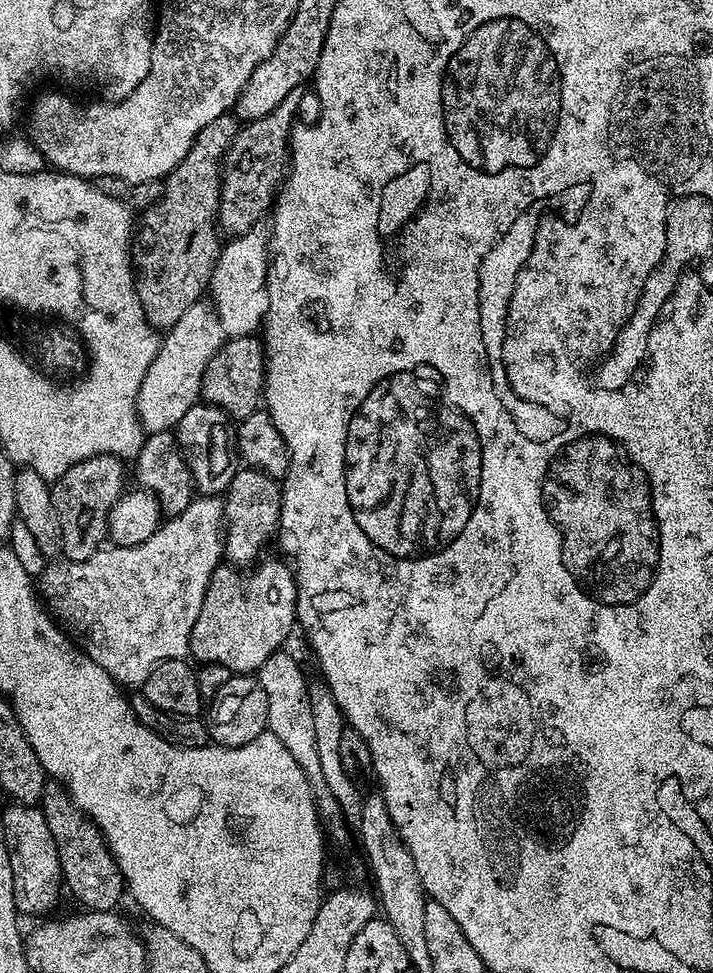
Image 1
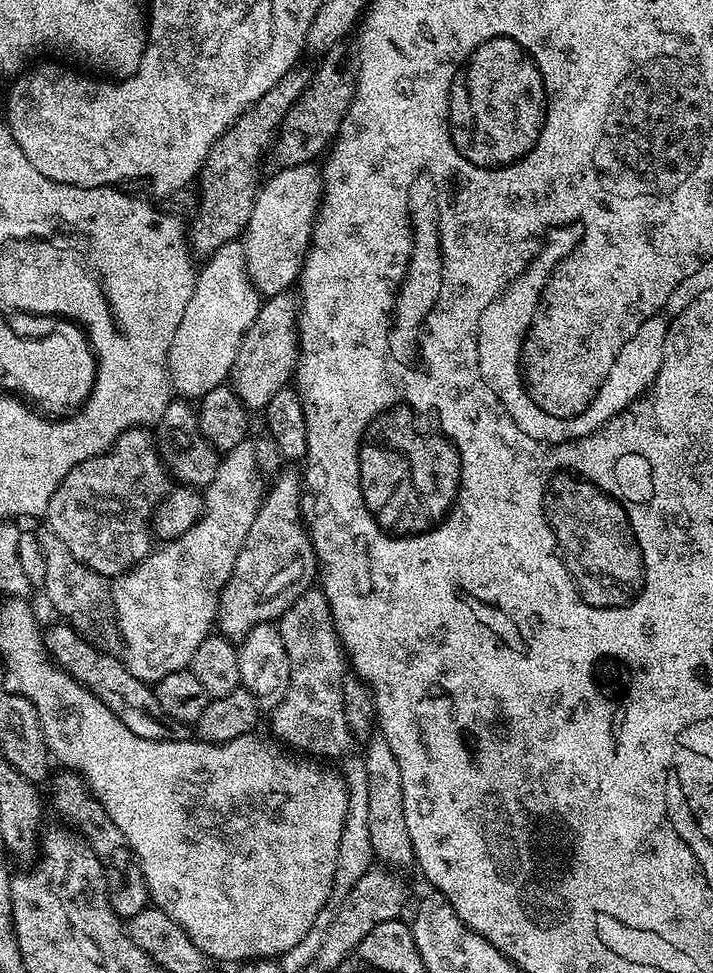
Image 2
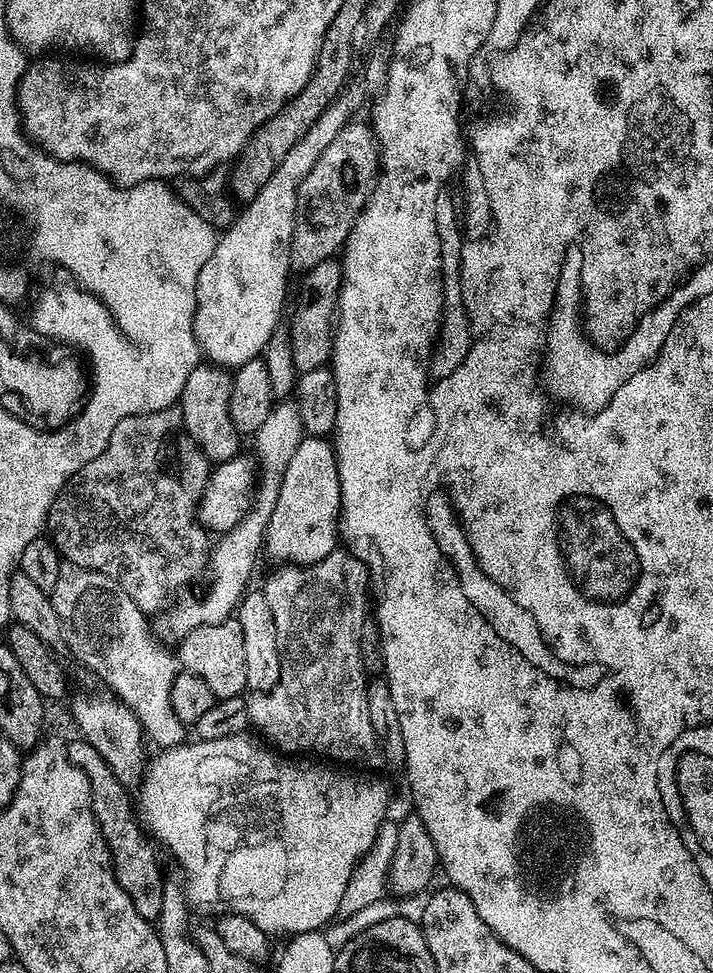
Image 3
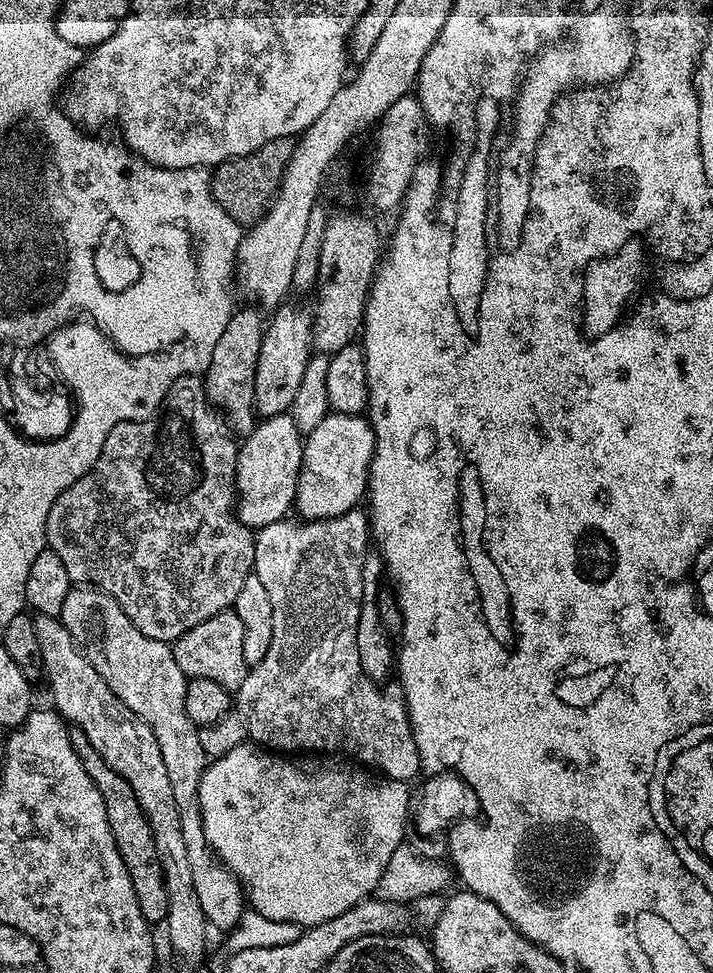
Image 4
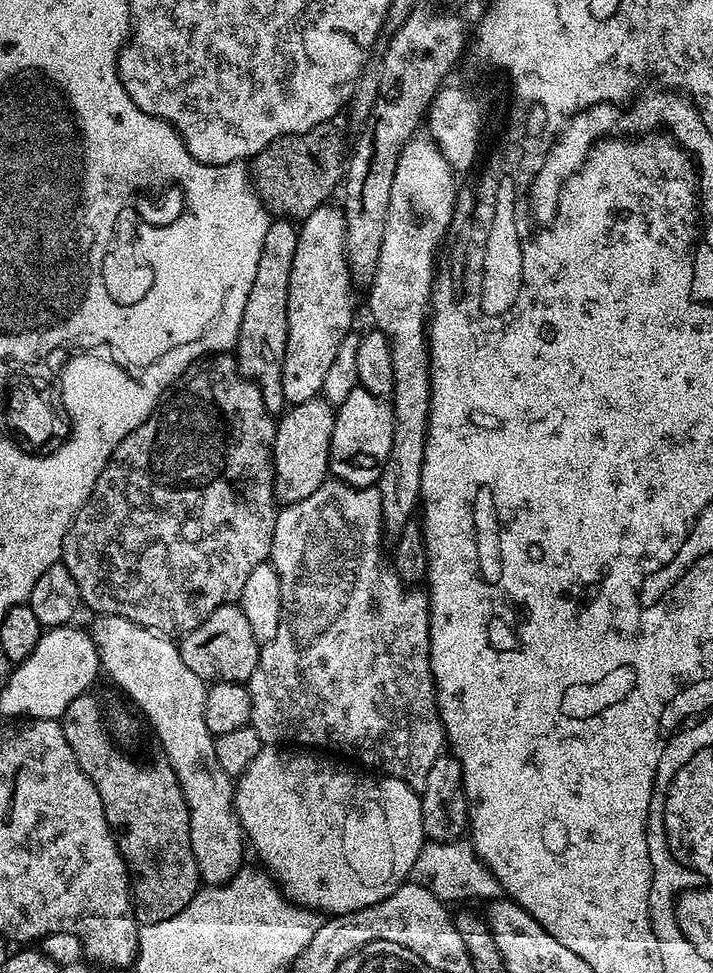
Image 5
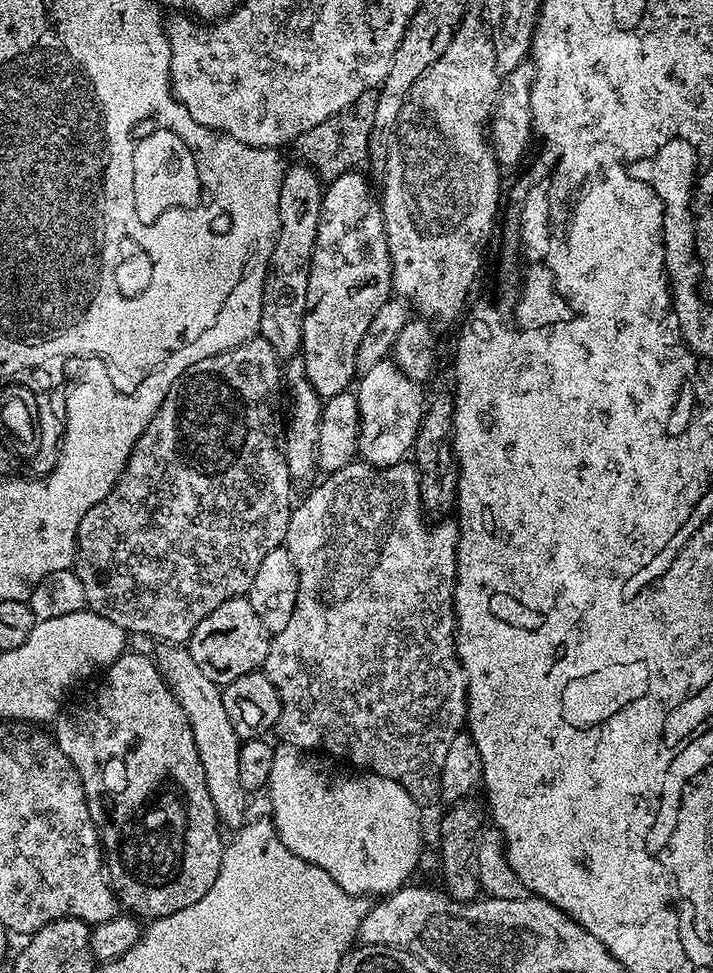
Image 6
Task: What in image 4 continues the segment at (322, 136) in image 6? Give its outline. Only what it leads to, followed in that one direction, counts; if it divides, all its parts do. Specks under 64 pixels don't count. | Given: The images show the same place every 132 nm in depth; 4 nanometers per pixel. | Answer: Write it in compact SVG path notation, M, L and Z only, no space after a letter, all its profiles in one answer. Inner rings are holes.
M283 136L268 140L266 146L258 146L258 150L250 150L250 154L235 156L233 160L217 164L211 169L210 175L212 193L218 206L222 206L222 210L226 210L226 214L230 214L230 218L234 218L234 222L242 226L257 224L276 197L276 191L280 189L284 171L295 149L296 140L291 136Z

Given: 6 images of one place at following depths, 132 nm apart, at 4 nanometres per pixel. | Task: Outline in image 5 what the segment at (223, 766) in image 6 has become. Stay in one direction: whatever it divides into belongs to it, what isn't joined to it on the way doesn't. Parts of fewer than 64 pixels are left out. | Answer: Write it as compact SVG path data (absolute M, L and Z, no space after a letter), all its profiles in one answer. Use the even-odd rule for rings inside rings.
M100 614L90 625L92 641L100 655L100 667L108 676L140 707L141 712L152 723L160 744L164 747L163 759L174 770L186 804L190 810L190 846L194 846L194 858L198 862L200 879L205 885L225 884L234 874L245 867L244 848L246 852L246 837L240 819L236 816L234 803L234 780L222 770L221 763L215 754L215 742L212 731L206 726L206 681L194 674L193 670L182 660L182 654L175 639L169 638L151 628L130 622L121 616Z

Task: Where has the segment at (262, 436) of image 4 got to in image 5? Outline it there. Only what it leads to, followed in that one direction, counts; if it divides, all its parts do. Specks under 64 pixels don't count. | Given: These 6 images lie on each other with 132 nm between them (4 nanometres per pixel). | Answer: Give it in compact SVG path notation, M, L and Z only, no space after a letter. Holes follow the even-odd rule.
M324 398L291 405L276 420L276 437L272 443L272 474L276 498L281 505L310 498L310 494L314 494L314 490L318 490L318 486L329 479L328 455L335 421L333 405L328 405Z

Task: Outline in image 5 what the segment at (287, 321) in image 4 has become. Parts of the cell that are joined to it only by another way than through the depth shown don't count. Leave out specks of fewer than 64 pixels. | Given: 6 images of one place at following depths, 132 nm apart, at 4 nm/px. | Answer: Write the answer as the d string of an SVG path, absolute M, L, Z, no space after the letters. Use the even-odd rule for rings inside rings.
M329 202L318 206L305 220L299 221L296 237L298 246L294 250L294 266L290 266L290 290L286 310L288 311L288 337L284 358L280 361L280 381L282 394L289 405L301 404L317 399L328 380L328 371L340 352L340 343L344 332L352 328L352 319L356 316L356 296L352 293L354 281L348 268L348 255L344 249L346 222L343 207Z

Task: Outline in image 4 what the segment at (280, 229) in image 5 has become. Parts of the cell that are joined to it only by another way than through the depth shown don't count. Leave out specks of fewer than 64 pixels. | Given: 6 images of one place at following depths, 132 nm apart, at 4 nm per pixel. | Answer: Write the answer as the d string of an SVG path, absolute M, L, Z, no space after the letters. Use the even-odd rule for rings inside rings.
M237 307L233 311L230 322L226 322L226 330L222 330L222 338L218 338L218 346L210 349L206 360L208 373L203 373L202 376L208 401L224 413L233 433L240 438L248 436L258 423L254 402L254 374L258 366L258 352L262 346L266 320L259 316L261 313L255 307L252 308Z

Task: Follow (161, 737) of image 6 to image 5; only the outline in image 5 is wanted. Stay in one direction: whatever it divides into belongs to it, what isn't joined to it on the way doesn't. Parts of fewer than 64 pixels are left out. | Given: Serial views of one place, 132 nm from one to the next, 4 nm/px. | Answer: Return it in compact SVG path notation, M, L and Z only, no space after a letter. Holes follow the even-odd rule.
M92 694L74 698L59 721L78 766L94 782L94 790L102 798L108 828L128 865L136 923L153 924L174 918L178 910L186 910L202 884L194 846L190 846L190 810L174 770L163 758L157 759L157 764L139 764L116 748L117 741Z

